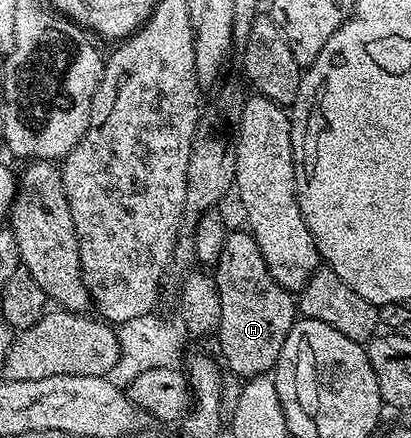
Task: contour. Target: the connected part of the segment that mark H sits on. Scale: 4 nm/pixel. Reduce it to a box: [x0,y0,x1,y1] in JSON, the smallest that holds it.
[213,229,297,380]

